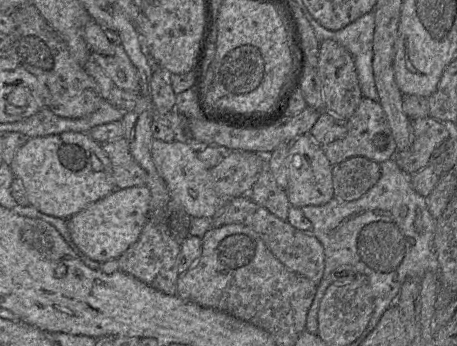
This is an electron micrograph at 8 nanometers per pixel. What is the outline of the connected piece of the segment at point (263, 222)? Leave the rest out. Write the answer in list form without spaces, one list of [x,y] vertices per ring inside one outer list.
[[[248,196],[225,201],[211,219],[212,228],[229,224],[242,224],[255,231],[272,254],[290,271],[304,276],[318,285],[325,269],[325,252],[321,242],[312,232],[296,229],[288,221],[281,220]]]

